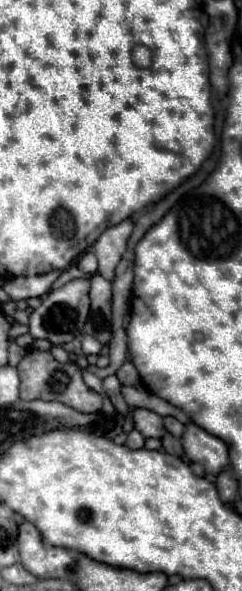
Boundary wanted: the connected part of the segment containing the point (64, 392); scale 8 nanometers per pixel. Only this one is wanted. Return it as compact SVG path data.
M31 351L23 357L17 365L19 379L21 379L21 399L43 399L43 401L61 401L81 413L97 413L101 409L103 399L99 393L89 389L81 377L81 371L75 363L57 363L49 351Z

